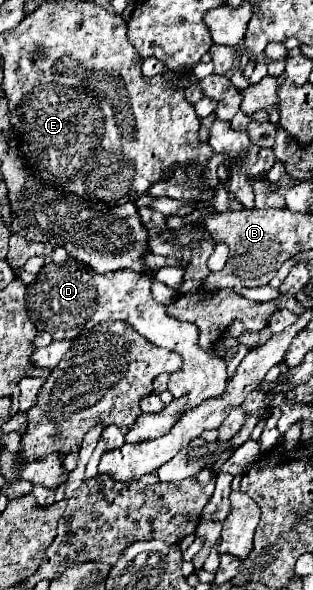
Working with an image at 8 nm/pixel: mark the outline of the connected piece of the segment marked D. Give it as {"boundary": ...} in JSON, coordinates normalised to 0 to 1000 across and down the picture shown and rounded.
{"boundary":[[[214,439],[208,446],[163,442],[137,453],[137,459],[118,466],[118,473],[86,486],[80,514],[86,514],[93,541],[112,547],[112,554],[125,561],[150,561],[169,575],[227,575],[227,571],[259,568],[259,561],[297,554],[310,544],[323,547],[323,544],[348,544],[348,541],[361,541],[361,544],[387,541],[387,544],[406,544],[444,568],[457,568],[489,585],[572,598],[585,605],[585,622],[572,629],[546,632],[540,663],[553,666],[553,673],[578,673],[578,669],[604,673],[591,693],[629,690],[629,683],[649,683],[655,676],[693,673],[719,663],[719,646],[725,646],[719,612],[706,605],[693,605],[681,595],[668,598],[629,585],[636,561],[617,547],[572,544],[572,541],[553,541],[534,534],[534,524],[482,503],[482,469],[476,469],[476,483],[470,483],[470,466],[425,466],[425,459],[374,459],[374,463],[348,463],[348,466],[310,466],[304,459],[284,459],[284,453],[272,453],[265,446],[246,446],[240,439]]]}

